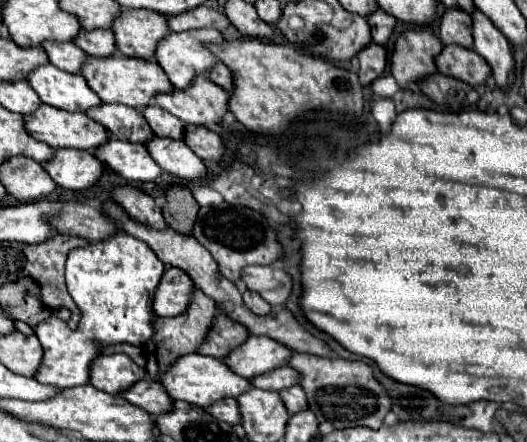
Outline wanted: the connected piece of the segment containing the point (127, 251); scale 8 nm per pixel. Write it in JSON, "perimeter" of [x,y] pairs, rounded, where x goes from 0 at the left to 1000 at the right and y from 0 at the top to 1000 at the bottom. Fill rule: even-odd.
{"perimeter":[[[224,529],[197,548],[140,561],[125,588],[125,647],[156,719],[144,747],[133,747],[121,724],[99,715],[65,742],[83,787],[83,814],[68,860],[118,878],[171,869],[171,828],[194,801],[194,787],[231,774],[250,783],[285,774],[296,756],[292,724],[300,719],[288,683],[307,620],[307,588],[300,588],[277,548],[247,529]]]}

